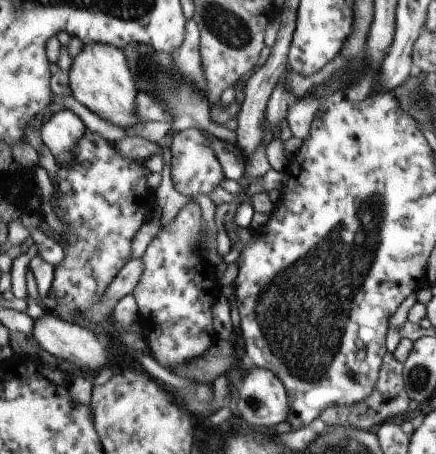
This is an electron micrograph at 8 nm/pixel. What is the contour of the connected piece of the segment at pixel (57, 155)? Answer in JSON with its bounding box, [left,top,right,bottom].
[41,109,87,166]

